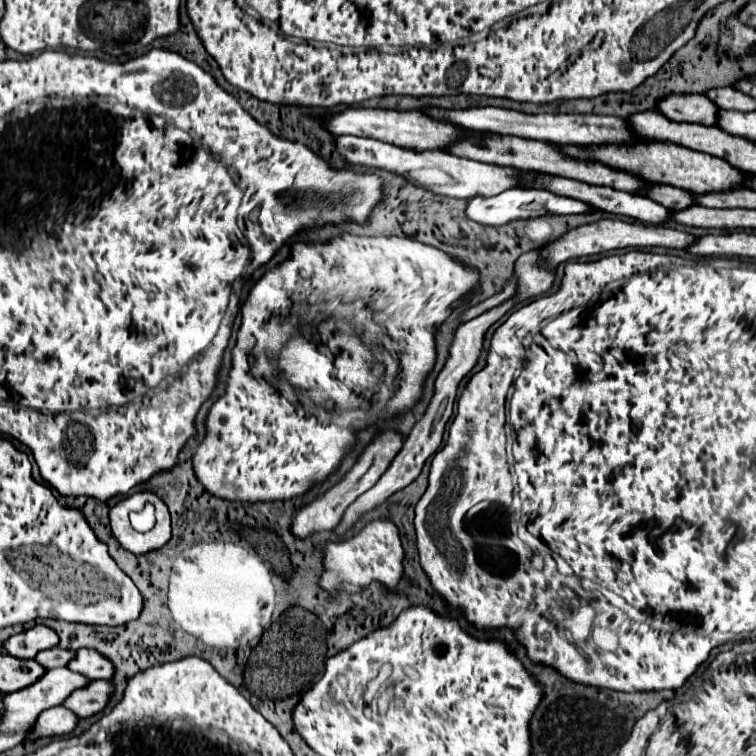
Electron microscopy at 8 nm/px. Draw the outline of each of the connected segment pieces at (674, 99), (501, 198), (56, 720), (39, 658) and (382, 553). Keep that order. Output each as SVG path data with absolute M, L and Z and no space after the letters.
M666 94L656 102L658 110L674 122L698 122L706 126L716 124L716 106L702 94Z
M518 188L518 190L504 190L496 196L488 196L488 198L470 198L466 200L466 214L468 218L480 222L480 224L488 224L488 226L500 226L506 224L510 220L518 220L518 218L536 218L536 216L544 216L544 214L582 214L588 212L588 204L574 200L574 198L564 198L558 194L552 194L548 190L526 190L526 188Z
M54 706L48 708L36 718L34 726L30 728L30 734L26 740L38 740L38 738L48 738L48 736L62 736L70 734L78 722L78 716L64 706Z
M52 648L52 650L44 650L40 654L36 654L36 662L40 662L40 666L44 666L46 670L50 668L58 668L58 666L66 666L68 660L74 656L72 650L62 650L62 648Z
M374 520L358 536L338 542L338 544L328 544L324 554L326 554L324 556L326 572L322 574L320 586L328 594L338 594L340 590L356 592L356 590L368 586L372 580L378 580L392 590L392 588L396 588L398 580L402 578L404 550L400 544L398 528L388 520Z

